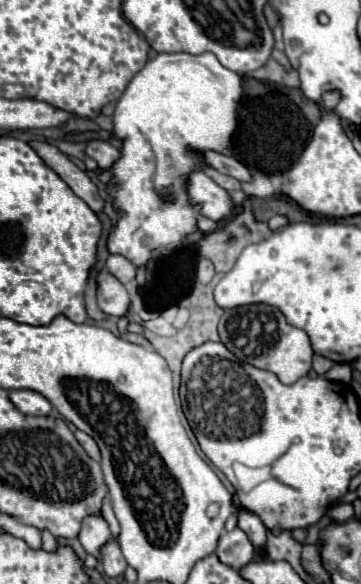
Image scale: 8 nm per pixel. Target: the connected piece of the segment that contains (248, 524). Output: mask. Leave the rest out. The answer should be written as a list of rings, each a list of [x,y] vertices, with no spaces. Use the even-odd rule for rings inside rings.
[[[239,512],[239,528],[245,530],[245,534],[249,536],[251,544],[255,548],[263,548],[267,542],[267,528],[263,526],[261,518],[251,514],[251,512]]]

